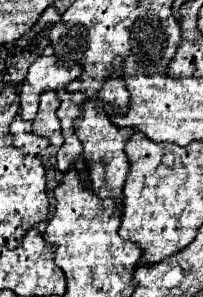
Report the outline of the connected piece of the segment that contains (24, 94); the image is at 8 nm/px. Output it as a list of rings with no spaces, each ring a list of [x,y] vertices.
[[[40,56],[26,74],[20,88],[20,116],[22,120],[34,120],[38,112],[38,98],[46,90],[58,90],[80,76],[80,66],[64,68],[54,62],[56,56]]]

